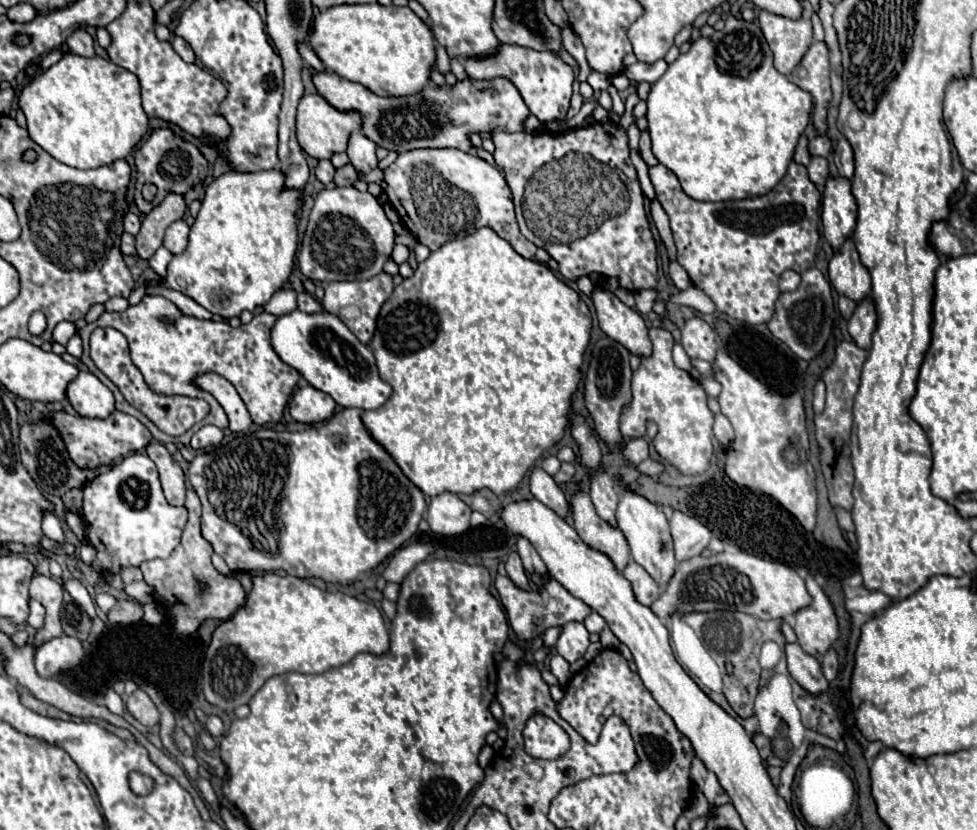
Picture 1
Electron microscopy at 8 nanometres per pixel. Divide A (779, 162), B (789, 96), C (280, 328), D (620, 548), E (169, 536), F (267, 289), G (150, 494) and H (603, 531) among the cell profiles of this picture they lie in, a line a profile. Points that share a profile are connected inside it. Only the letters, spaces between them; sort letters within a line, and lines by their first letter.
A B
C
D H
E G
F

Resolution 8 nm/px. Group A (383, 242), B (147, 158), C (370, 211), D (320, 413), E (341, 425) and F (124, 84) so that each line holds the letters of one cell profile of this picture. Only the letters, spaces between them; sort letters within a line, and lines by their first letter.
A C
B
D
E
F

